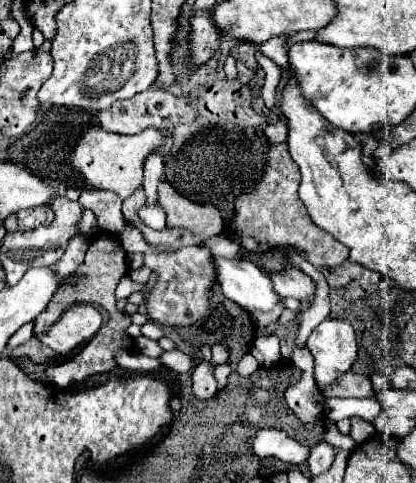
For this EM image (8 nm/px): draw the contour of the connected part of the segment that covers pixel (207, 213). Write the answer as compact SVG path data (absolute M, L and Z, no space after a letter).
M167 179L159 181L157 205L167 213L169 227L185 227L197 239L209 239L223 231L223 217L213 205L199 205L177 193Z

